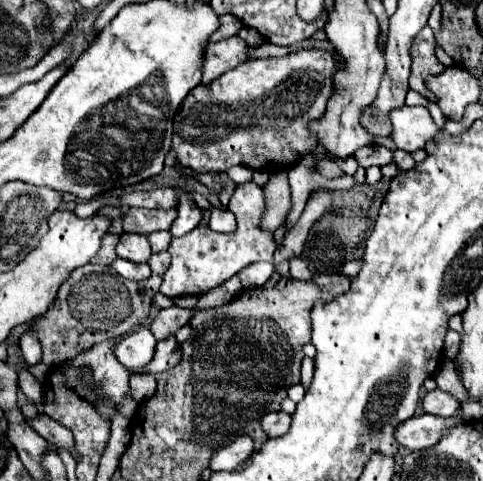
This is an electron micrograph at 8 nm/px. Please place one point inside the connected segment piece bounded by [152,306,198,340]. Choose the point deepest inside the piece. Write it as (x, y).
(169, 321)

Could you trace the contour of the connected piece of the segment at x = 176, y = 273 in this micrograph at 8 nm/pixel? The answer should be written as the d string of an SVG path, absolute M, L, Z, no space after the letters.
M252 180L246 184L236 186L228 210L234 212L238 228L234 234L214 234L208 226L196 226L192 232L172 238L170 242L170 254L172 254L172 264L164 274L160 292L168 298L180 298L180 296L200 296L206 294L208 290L224 284L228 278L238 274L242 268L246 268L252 262L264 260L272 262L276 272L286 276L288 272L288 262L274 262L274 250L278 248L274 242L274 234L268 230L262 230L262 216L266 210L264 204L264 188L254 184Z

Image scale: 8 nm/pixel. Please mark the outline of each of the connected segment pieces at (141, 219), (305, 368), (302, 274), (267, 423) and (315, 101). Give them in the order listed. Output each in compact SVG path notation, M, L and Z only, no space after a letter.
M130 208L124 218L124 232L148 234L154 230L170 230L174 220L176 220L176 208L172 210Z
M304 358L304 362L302 362L302 386L306 390L310 388L312 376L314 376L314 360L312 358Z
M292 258L292 260L290 260L290 278L310 280L312 274L310 274L310 270L306 268L306 264L304 264L300 258Z
M270 412L262 418L262 428L264 432L270 436L270 438L276 438L280 434L286 434L288 428L290 428L290 422L292 422L292 416L286 414L286 412Z
M302 50L284 58L252 58L206 86L196 86L174 114L174 144L172 150L180 164L200 172L222 172L236 164L254 170L276 172L294 166L314 148L314 138L308 132L308 122L322 116L332 92L332 56L324 50Z

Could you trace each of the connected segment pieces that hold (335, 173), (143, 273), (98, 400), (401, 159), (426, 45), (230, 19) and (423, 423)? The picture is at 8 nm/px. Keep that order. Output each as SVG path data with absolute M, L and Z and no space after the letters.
M329 160L318 161L317 166L319 173L329 179L337 178L345 174L335 162Z
M116 258L112 262L112 268L124 276L126 280L132 280L132 282L140 282L140 280L146 280L150 276L150 266L148 264L134 264L134 262L128 262L124 258Z
M104 340L100 344L96 344L94 348L78 354L74 360L70 360L66 366L62 366L68 384L90 404L96 406L96 410L104 416L104 418L112 418L116 404L120 404L126 396L126 392L130 390L130 374L124 370L124 366L120 366L120 362L114 358L114 340Z
M396 150L396 152L394 152L394 164L396 164L400 170L410 170L416 162L412 160L412 156L410 156L408 152Z
M426 26L424 30L420 30L420 34L416 34L416 40L412 44L412 74L410 74L410 88L416 90L418 94L422 94L426 100L436 102L436 96L428 90L426 86L426 78L442 74L444 72L444 64L436 58L434 54L434 34L432 30Z
M222 16L220 18L220 28L210 36L210 42L216 42L216 40L224 40L228 36L234 36L240 32L244 24L240 24L240 20L236 20L236 16Z
M456 412L450 418L422 414L402 422L394 430L394 438L400 446L406 446L410 450L426 450L430 446L436 446L448 428L462 422L462 412Z

